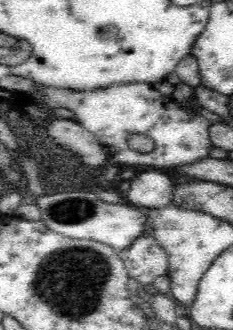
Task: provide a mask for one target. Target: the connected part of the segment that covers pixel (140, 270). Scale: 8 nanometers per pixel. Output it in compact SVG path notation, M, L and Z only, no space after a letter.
M152 229L118 254L128 270L128 276L138 280L139 284L151 284L158 276L167 276L168 254L157 244Z

